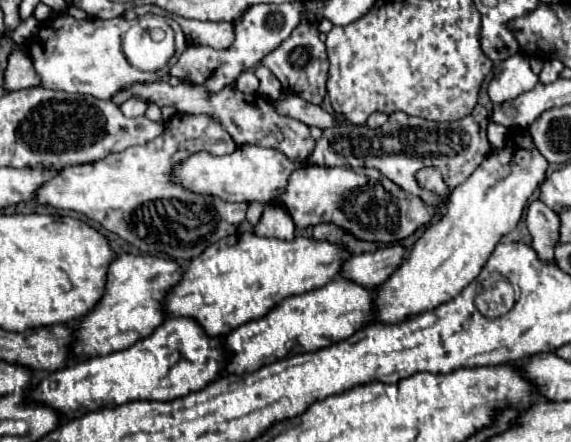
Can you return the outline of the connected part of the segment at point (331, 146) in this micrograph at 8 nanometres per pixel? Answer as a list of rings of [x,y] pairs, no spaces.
[[[476,105],[470,115],[452,123],[428,121],[428,119],[412,117],[400,111],[400,119],[394,119],[392,115],[388,123],[378,129],[370,129],[368,125],[352,125],[352,123],[340,125],[336,129],[324,129],[324,135],[316,143],[316,149],[310,157],[310,165],[374,167],[390,181],[400,185],[404,191],[410,191],[418,195],[424,203],[438,207],[442,199],[432,191],[422,189],[416,183],[414,179],[416,171],[422,167],[434,165],[440,169],[450,189],[454,189],[456,185],[466,181],[472,175],[472,171],[488,157],[490,143],[486,139],[486,125],[488,125],[488,111],[482,105]]]

